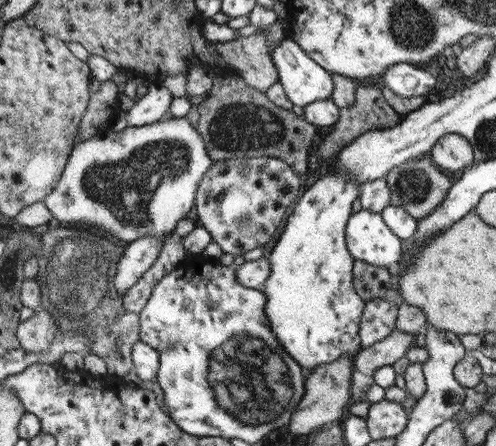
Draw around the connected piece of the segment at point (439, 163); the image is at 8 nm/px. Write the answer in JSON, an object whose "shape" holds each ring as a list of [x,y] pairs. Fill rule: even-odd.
{"shape":[[[445,134],[437,144],[427,152],[427,158],[437,166],[441,172],[457,172],[473,166],[473,148],[471,144],[459,134]]]}

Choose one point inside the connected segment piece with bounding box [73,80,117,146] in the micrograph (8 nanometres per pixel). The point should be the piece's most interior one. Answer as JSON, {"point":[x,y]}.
{"point":[99,110]}

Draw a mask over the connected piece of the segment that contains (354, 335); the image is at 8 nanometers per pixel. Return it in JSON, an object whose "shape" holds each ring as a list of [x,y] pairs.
{"shape":[[[335,168],[323,180],[317,180],[305,196],[297,200],[289,220],[285,220],[283,232],[269,254],[273,272],[269,280],[263,284],[263,292],[267,294],[267,308],[265,314],[269,316],[271,328],[279,338],[279,344],[301,364],[305,372],[311,372],[319,364],[331,364],[333,360],[341,358],[345,352],[357,354],[361,350],[359,338],[359,324],[365,310],[365,302],[355,294],[351,276],[353,276],[353,256],[345,244],[345,228],[351,218],[351,204],[359,198],[361,182],[349,170]]]}

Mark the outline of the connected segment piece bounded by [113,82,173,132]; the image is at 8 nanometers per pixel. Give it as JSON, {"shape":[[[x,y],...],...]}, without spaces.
{"shape":[[[149,82],[147,94],[135,98],[135,104],[127,110],[127,116],[119,112],[117,124],[113,124],[113,132],[123,130],[125,126],[145,126],[165,118],[165,112],[173,100],[169,90],[161,82]]]}

